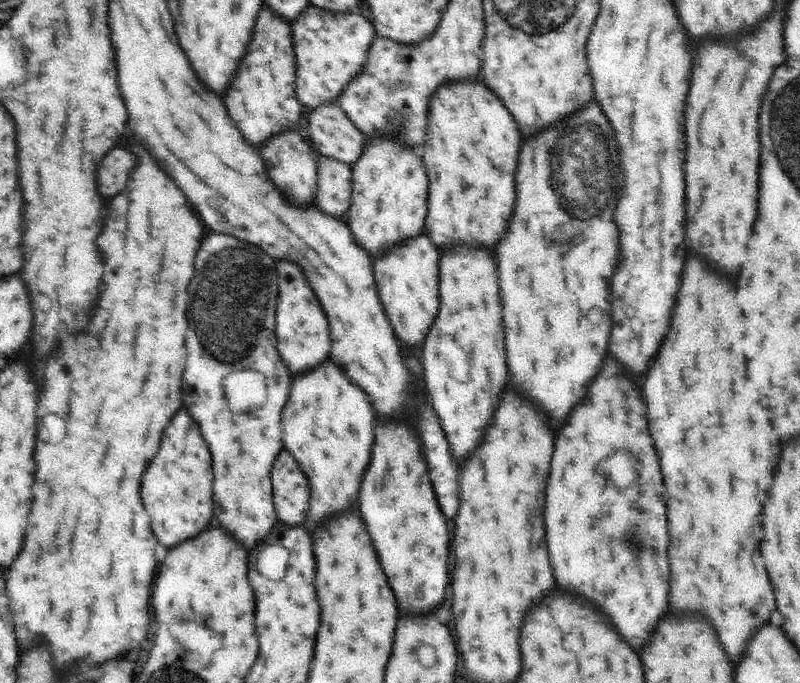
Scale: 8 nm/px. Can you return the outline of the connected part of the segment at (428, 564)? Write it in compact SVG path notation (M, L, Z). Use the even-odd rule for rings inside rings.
M376 420L374 428L374 448L372 448L372 460L368 466L368 472L364 474L362 488L360 488L360 512L368 526L368 532L372 536L376 554L380 558L382 570L388 576L388 582L396 594L398 610L402 614L412 612L432 612L436 610L442 600L444 592L450 580L450 538L448 538L448 522L444 514L440 512L430 476L428 476L428 464L424 464L424 454L420 448L420 438L416 430L404 422L404 420Z

